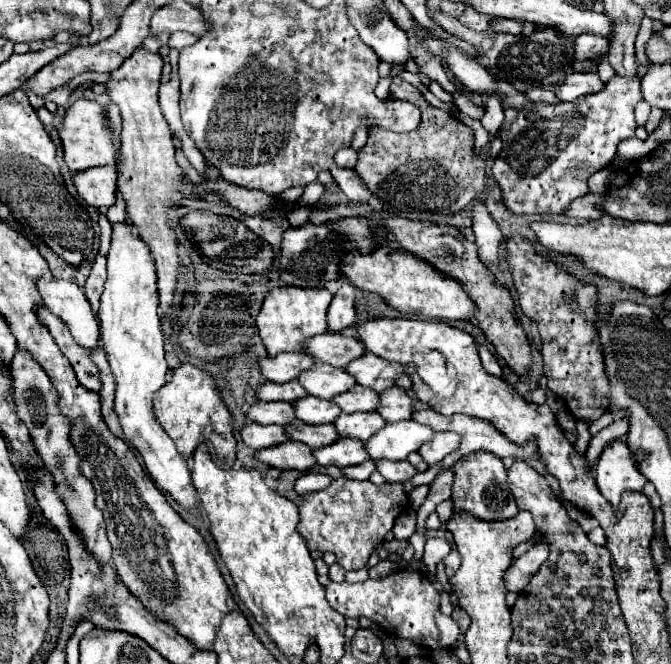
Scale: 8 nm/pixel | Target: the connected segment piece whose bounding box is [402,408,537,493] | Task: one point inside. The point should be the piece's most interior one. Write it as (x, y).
(477, 434)

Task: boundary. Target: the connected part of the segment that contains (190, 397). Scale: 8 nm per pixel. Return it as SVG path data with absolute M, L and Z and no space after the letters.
M185 362L173 370L171 380L155 394L153 412L159 424L165 428L169 438L175 442L177 452L189 460L199 444L207 444L209 454L213 456L219 468L227 470L235 464L235 438L233 438L233 416L221 402L221 396L215 388L213 378L193 364Z

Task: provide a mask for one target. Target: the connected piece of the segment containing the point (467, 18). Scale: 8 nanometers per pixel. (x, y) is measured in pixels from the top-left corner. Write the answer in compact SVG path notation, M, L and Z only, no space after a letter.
M467 6L465 12L459 16L459 20L461 20L461 24L465 24L467 28L481 32L481 30L487 30L487 28L489 28L489 20L491 20L491 16L481 14L481 12L477 12L475 8Z

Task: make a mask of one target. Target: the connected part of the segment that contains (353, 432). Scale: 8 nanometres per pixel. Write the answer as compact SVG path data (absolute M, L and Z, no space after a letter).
M359 412L359 414L341 414L333 422L341 438L355 438L367 442L379 428L385 426L385 420L377 412Z

